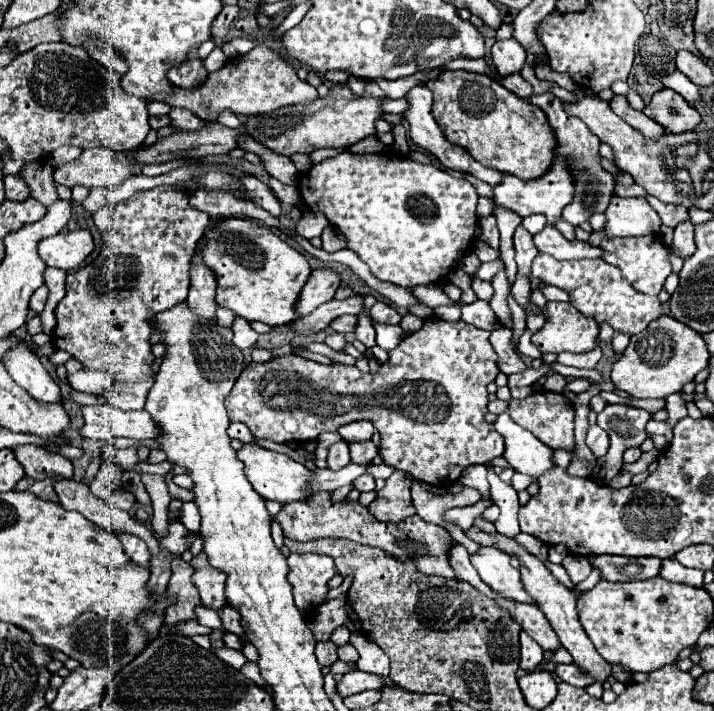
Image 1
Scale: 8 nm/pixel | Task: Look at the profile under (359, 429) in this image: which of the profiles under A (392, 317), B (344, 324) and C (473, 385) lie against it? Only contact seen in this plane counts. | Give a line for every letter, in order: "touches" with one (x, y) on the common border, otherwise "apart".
A: apart
B: apart
C: touches (357, 420)

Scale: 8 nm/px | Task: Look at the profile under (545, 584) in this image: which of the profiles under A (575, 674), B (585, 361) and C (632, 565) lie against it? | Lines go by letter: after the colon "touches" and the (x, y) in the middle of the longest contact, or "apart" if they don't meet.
A: touches (585, 671)
B: apart
C: apart

